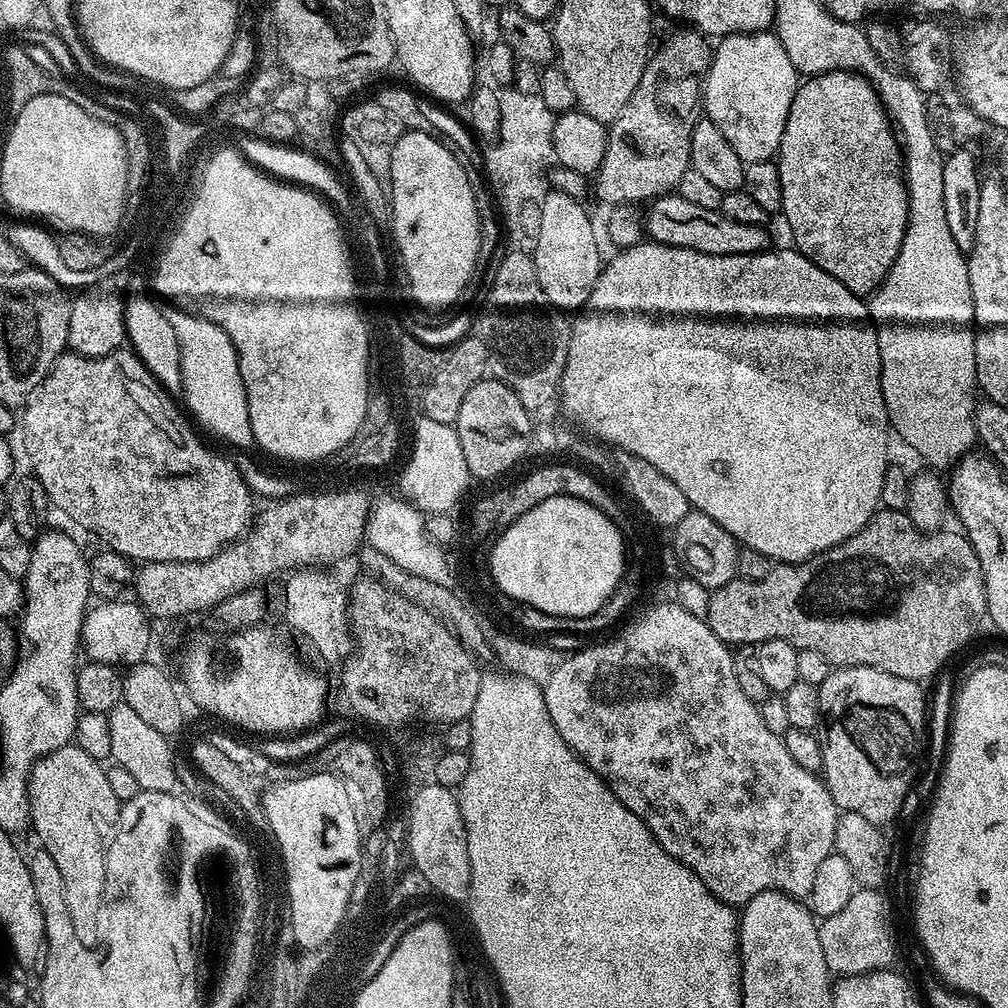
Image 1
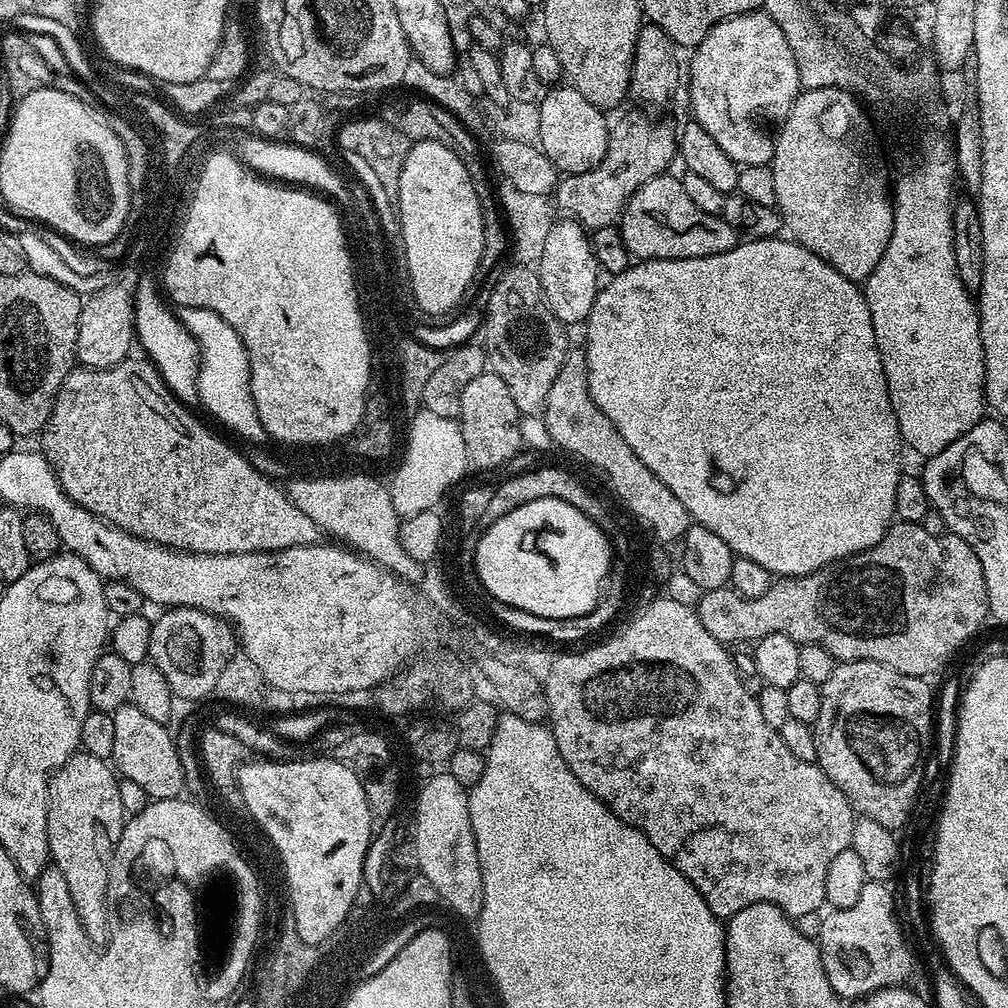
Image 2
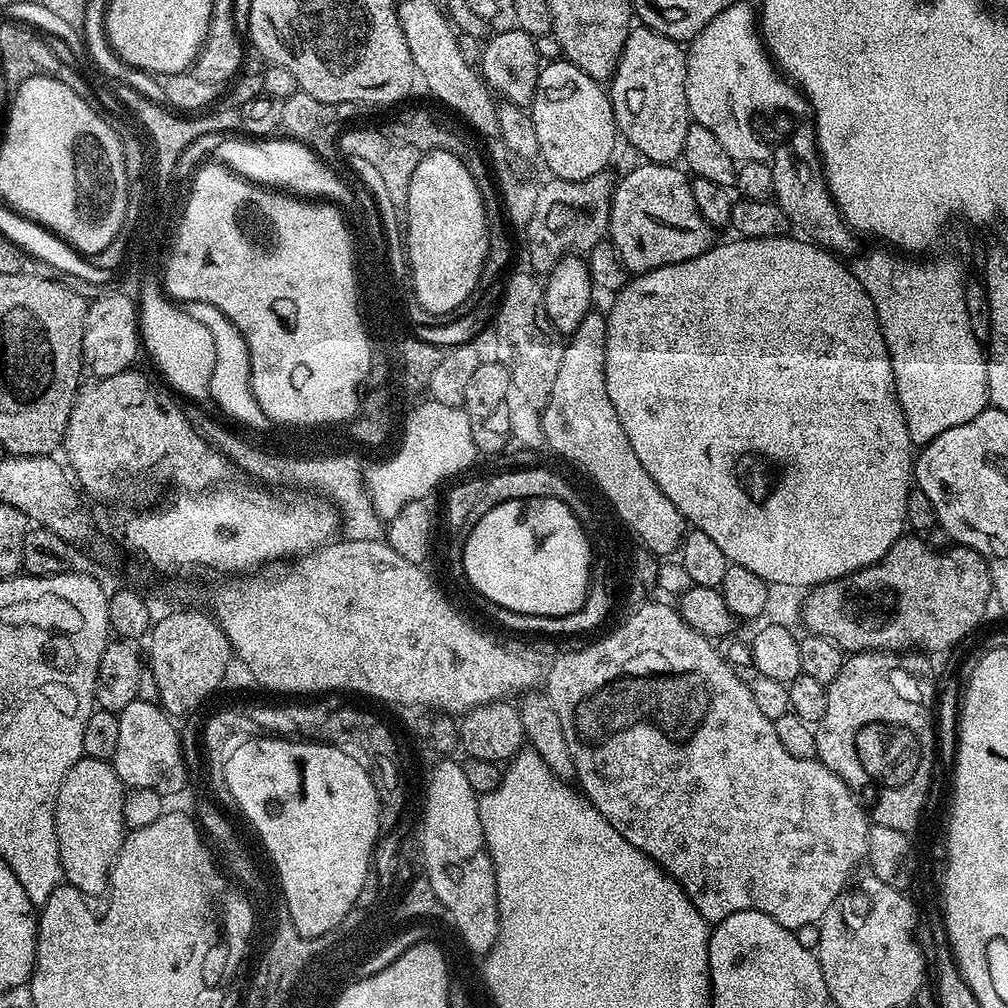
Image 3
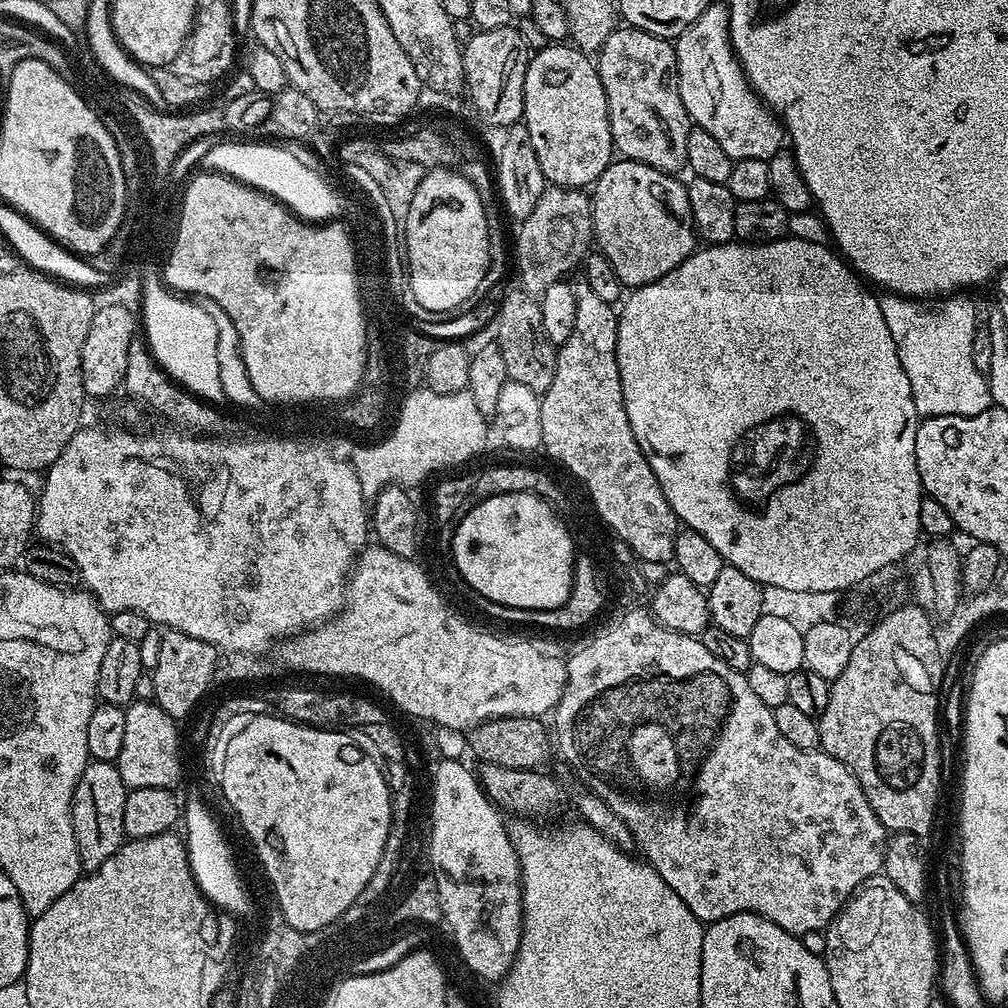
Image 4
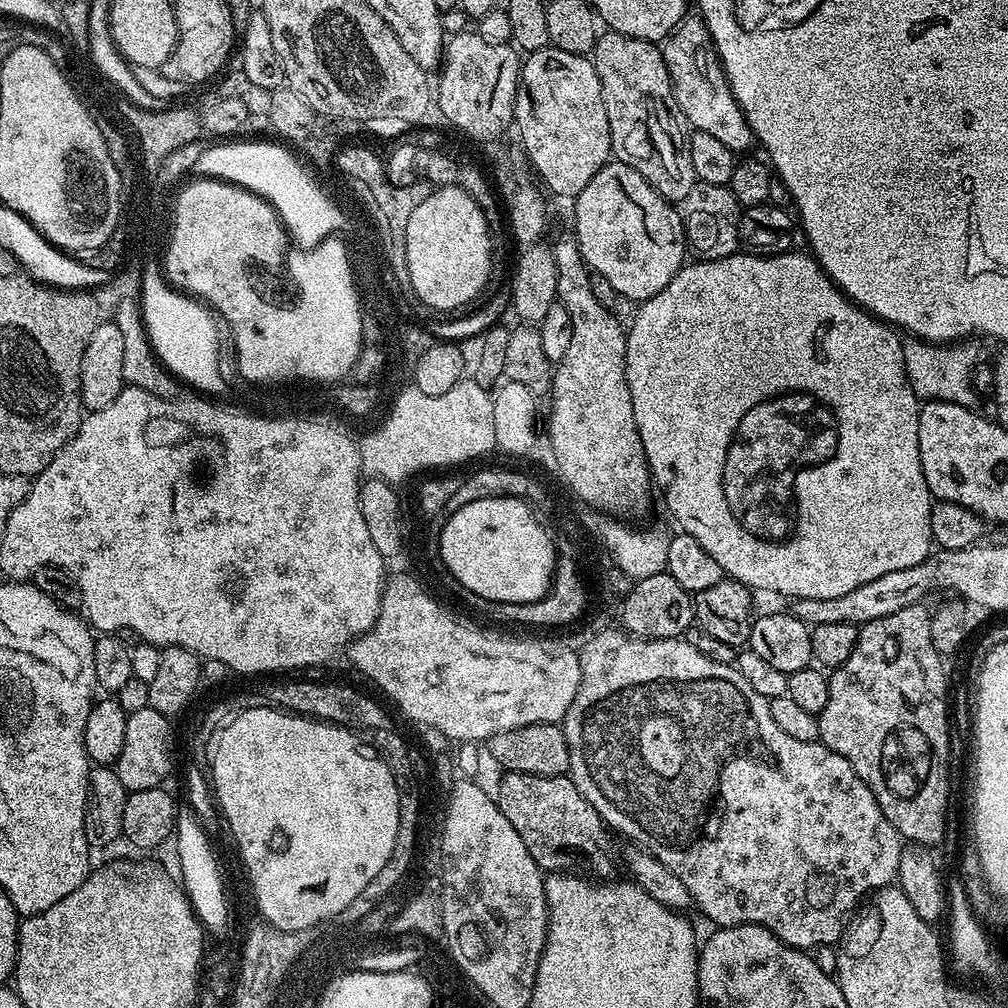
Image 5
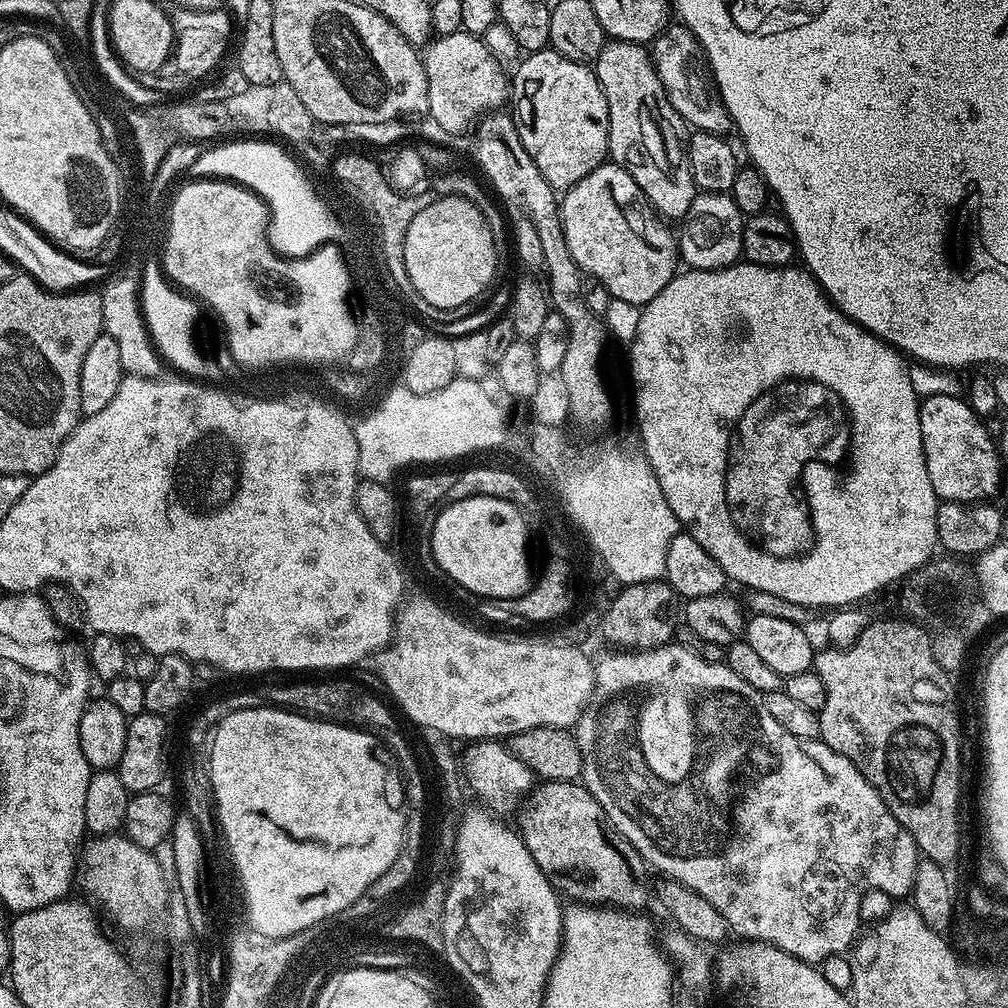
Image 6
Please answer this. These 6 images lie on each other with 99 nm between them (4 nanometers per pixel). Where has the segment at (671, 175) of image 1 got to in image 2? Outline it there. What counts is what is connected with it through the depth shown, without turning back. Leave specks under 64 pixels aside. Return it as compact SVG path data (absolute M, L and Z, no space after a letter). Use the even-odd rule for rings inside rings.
M624 116L611 125L606 154L594 170L580 176L565 175L554 193L554 204L561 213L589 230L611 228L619 221L628 200L650 178L669 171L668 163L678 156L678 136L664 124L655 124L648 116Z

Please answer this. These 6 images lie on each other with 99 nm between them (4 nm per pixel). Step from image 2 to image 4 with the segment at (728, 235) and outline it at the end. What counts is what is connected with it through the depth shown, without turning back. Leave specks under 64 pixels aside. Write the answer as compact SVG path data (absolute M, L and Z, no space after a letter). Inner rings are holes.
M616 158L596 179L591 189L592 234L595 247L608 259L610 266L614 266L625 289L635 290L670 274L674 266L678 266L692 255L698 247L698 233L692 222L688 189L683 179L676 179L680 178L637 160Z

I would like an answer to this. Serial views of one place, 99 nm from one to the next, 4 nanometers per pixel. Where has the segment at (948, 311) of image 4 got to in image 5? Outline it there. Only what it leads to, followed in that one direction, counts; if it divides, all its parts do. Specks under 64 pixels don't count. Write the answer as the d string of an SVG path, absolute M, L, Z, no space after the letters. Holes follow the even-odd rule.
M909 339L904 344L904 361L910 386L921 401L941 400L972 408L978 394L974 390L972 371L978 362L976 348L972 342L949 342L933 344L926 340Z

